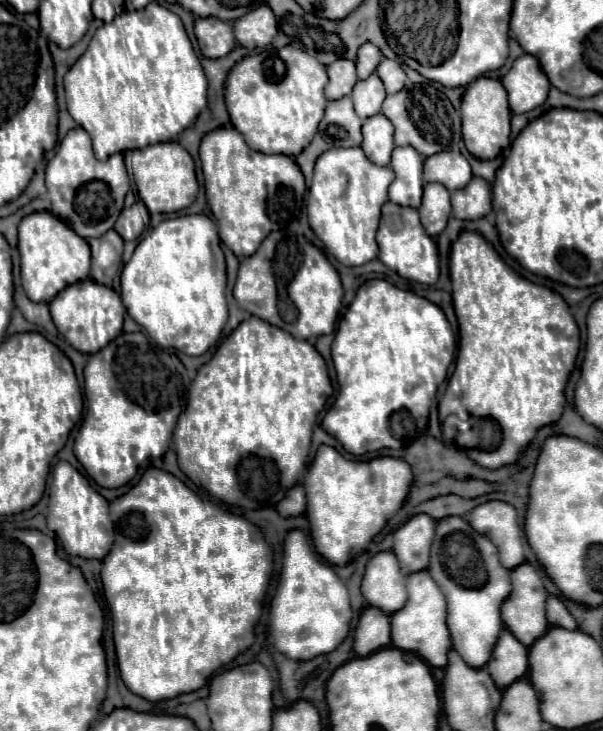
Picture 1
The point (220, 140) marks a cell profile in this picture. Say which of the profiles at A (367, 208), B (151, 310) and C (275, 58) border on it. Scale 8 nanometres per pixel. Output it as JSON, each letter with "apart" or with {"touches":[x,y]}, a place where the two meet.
{"A":{"touches":[304,198]},"B":{"touches":[217,228]},"C":{"touches":[253,148]}}

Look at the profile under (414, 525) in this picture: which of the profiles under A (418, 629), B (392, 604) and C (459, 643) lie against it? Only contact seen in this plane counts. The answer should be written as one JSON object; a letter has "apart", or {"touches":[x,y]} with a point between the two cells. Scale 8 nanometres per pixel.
{"A":{"touches":[416,572]},"B":{"touches":[398,562]},"C":{"touches":[431,545]}}

